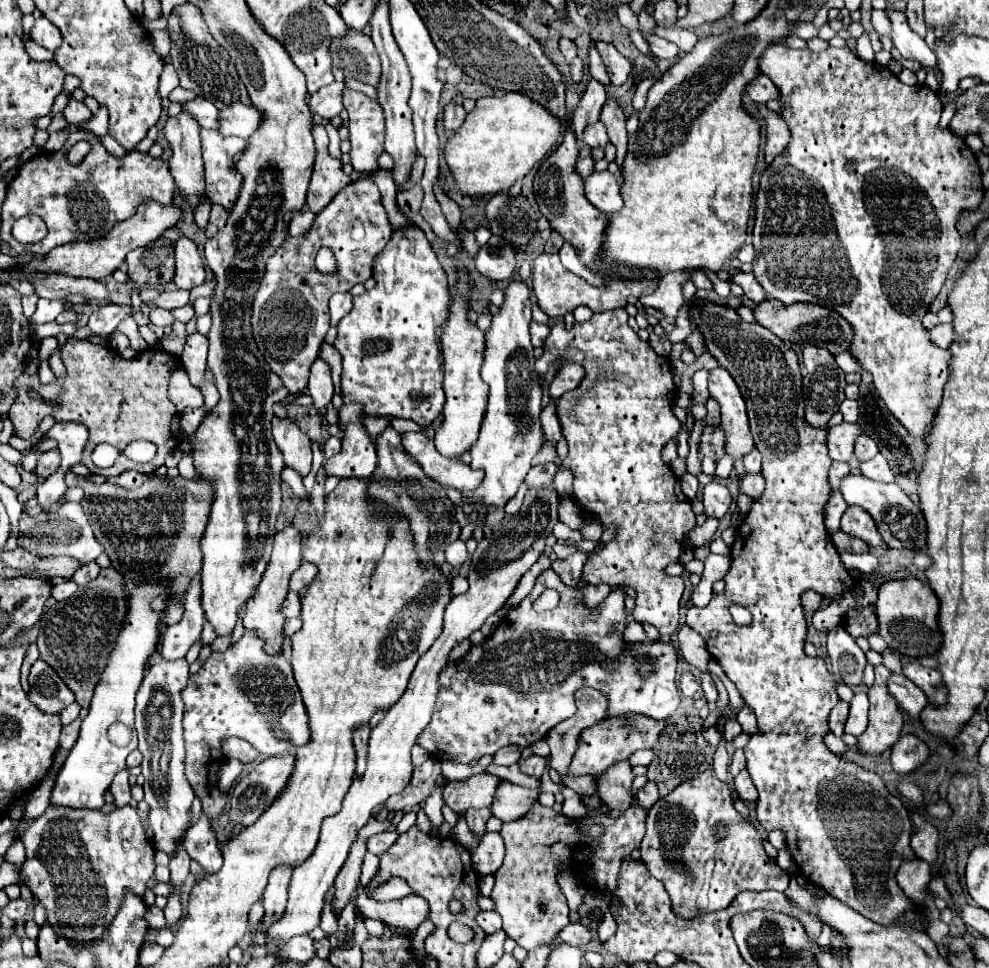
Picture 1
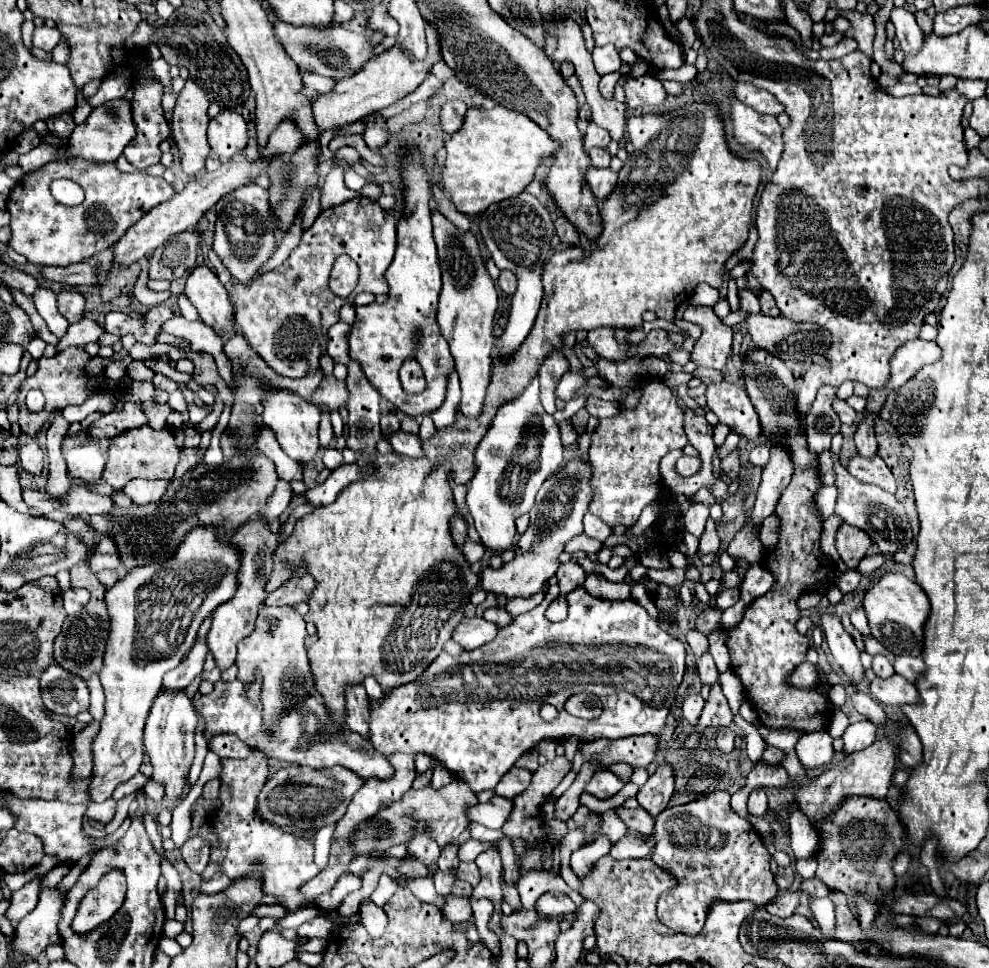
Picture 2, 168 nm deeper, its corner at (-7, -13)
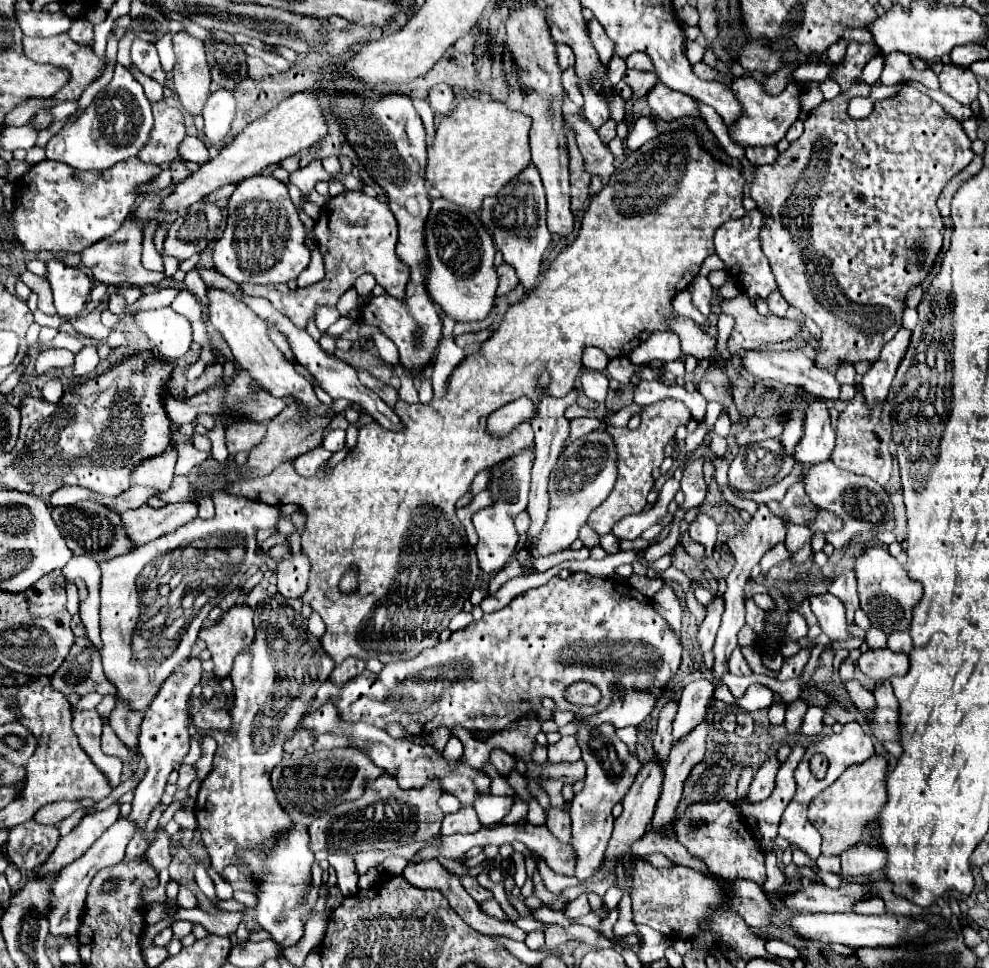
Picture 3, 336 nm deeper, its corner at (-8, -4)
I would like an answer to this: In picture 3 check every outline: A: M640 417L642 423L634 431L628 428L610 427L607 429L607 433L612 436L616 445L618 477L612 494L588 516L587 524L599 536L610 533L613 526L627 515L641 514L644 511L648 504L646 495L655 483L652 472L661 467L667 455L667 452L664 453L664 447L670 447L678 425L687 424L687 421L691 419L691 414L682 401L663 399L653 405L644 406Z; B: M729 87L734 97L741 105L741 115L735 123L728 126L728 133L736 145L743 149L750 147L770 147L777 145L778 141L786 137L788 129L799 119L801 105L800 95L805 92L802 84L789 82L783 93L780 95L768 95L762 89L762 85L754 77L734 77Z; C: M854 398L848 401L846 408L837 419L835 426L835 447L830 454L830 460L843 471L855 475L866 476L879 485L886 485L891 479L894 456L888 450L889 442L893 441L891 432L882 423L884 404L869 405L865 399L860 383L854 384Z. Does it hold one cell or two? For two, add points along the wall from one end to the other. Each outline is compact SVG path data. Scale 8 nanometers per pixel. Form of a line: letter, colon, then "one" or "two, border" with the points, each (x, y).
A: one
B: one
C: one

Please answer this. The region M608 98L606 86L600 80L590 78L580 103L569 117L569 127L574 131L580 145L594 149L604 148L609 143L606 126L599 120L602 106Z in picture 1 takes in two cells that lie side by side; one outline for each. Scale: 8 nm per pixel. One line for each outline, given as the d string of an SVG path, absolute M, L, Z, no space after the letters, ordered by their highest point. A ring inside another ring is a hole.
M590 78L588 86L581 95L580 103L569 117L569 127L574 131L577 140L581 140L581 134L584 134L588 125L599 121L602 106L608 98L606 86L600 83L600 80Z
M600 120L593 125L588 125L585 129L584 134L581 134L580 145L586 145L591 149L604 148L609 143L609 137L607 135L606 126L603 125Z

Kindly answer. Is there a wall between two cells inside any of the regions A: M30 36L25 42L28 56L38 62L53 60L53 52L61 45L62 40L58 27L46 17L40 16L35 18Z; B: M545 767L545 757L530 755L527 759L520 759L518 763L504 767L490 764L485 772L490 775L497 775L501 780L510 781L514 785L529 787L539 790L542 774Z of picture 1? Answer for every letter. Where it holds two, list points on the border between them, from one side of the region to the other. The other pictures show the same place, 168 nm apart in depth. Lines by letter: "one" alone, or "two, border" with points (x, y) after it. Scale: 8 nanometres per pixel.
A: two, border (31, 38), (42, 46), (52, 52)
B: two, border (518, 763), (517, 766), (522, 772), (539, 778)

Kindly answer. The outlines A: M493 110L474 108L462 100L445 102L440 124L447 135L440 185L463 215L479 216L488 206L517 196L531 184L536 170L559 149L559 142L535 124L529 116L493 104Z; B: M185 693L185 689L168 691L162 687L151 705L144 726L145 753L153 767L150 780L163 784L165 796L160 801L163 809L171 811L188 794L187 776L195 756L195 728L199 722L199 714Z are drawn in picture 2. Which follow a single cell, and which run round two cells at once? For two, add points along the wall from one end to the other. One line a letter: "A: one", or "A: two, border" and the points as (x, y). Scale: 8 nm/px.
A: two, border (469, 106), (466, 109), (460, 128), (447, 136)
B: one

